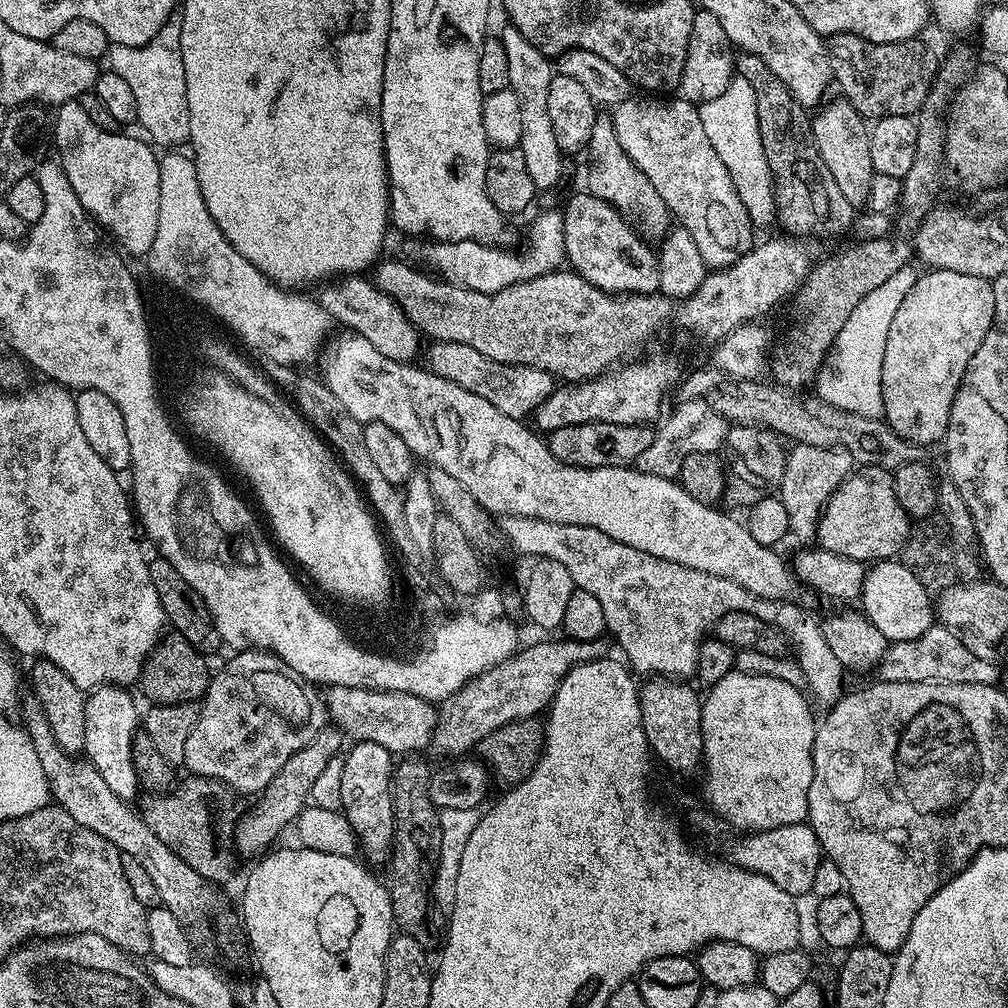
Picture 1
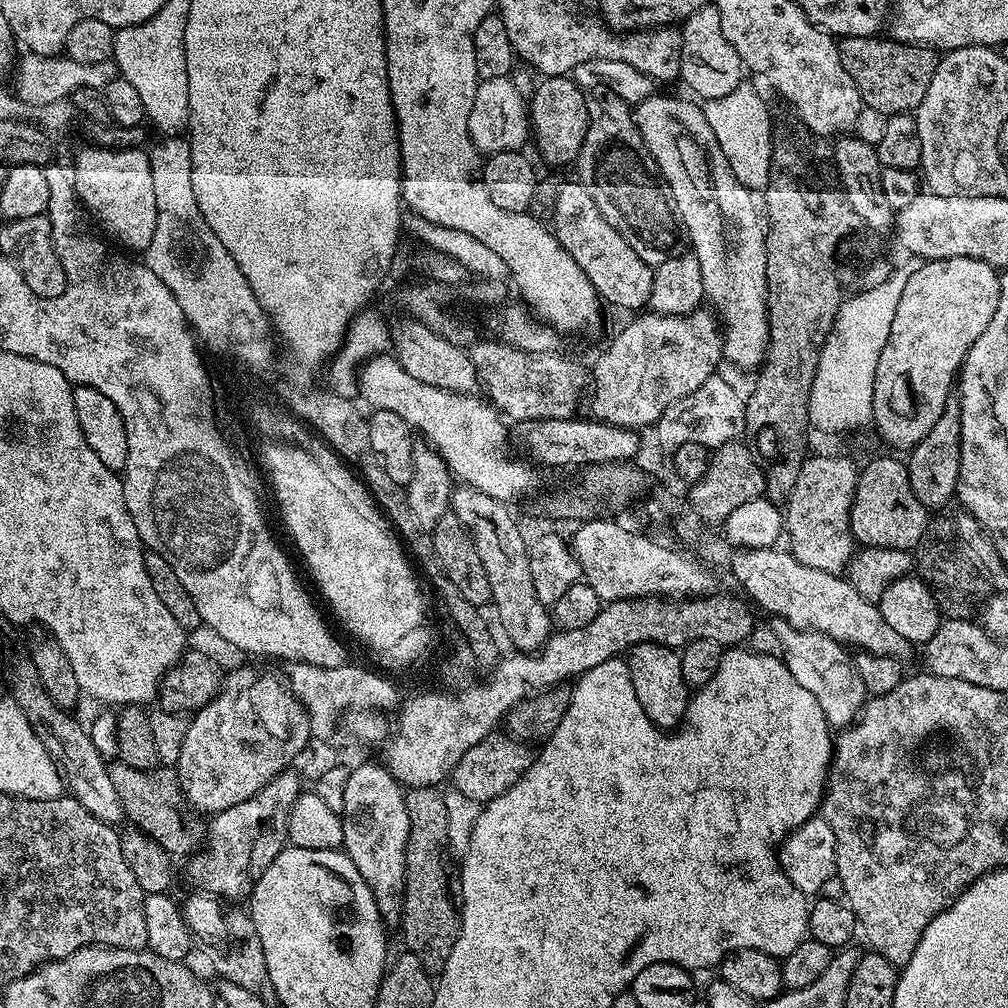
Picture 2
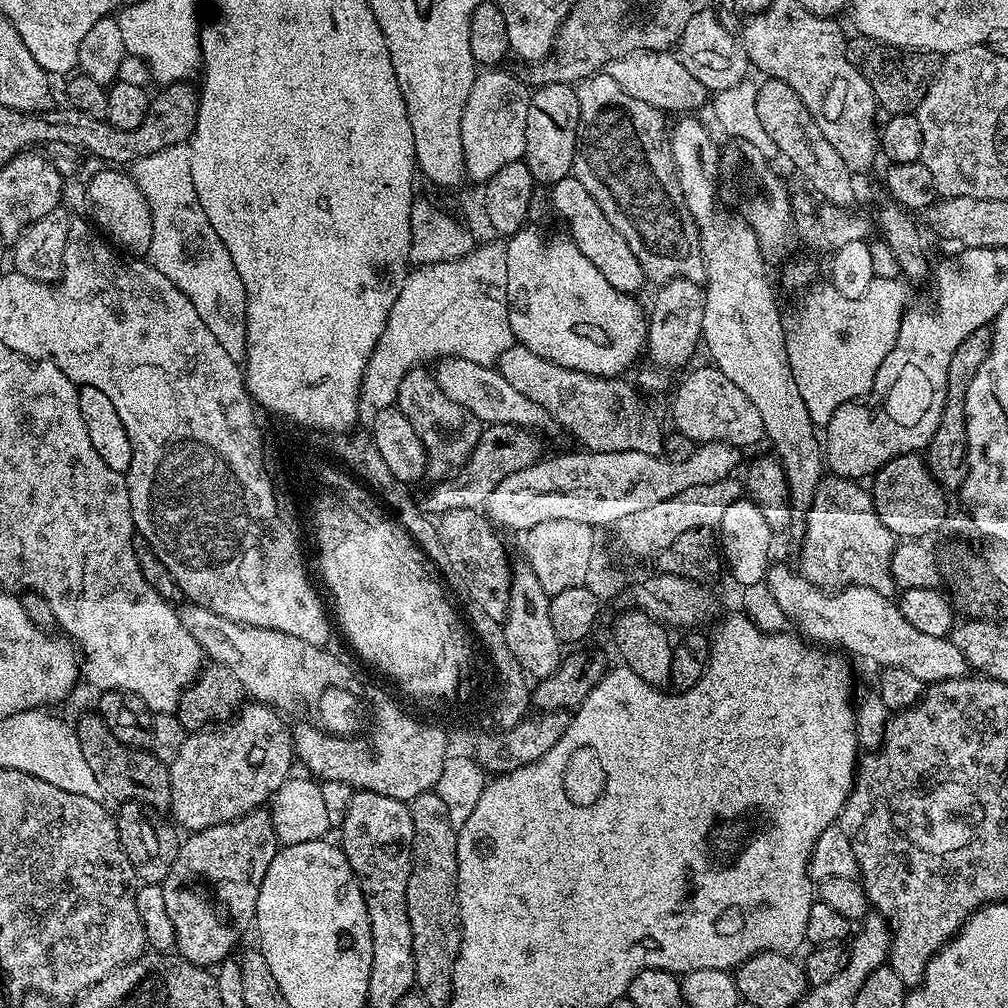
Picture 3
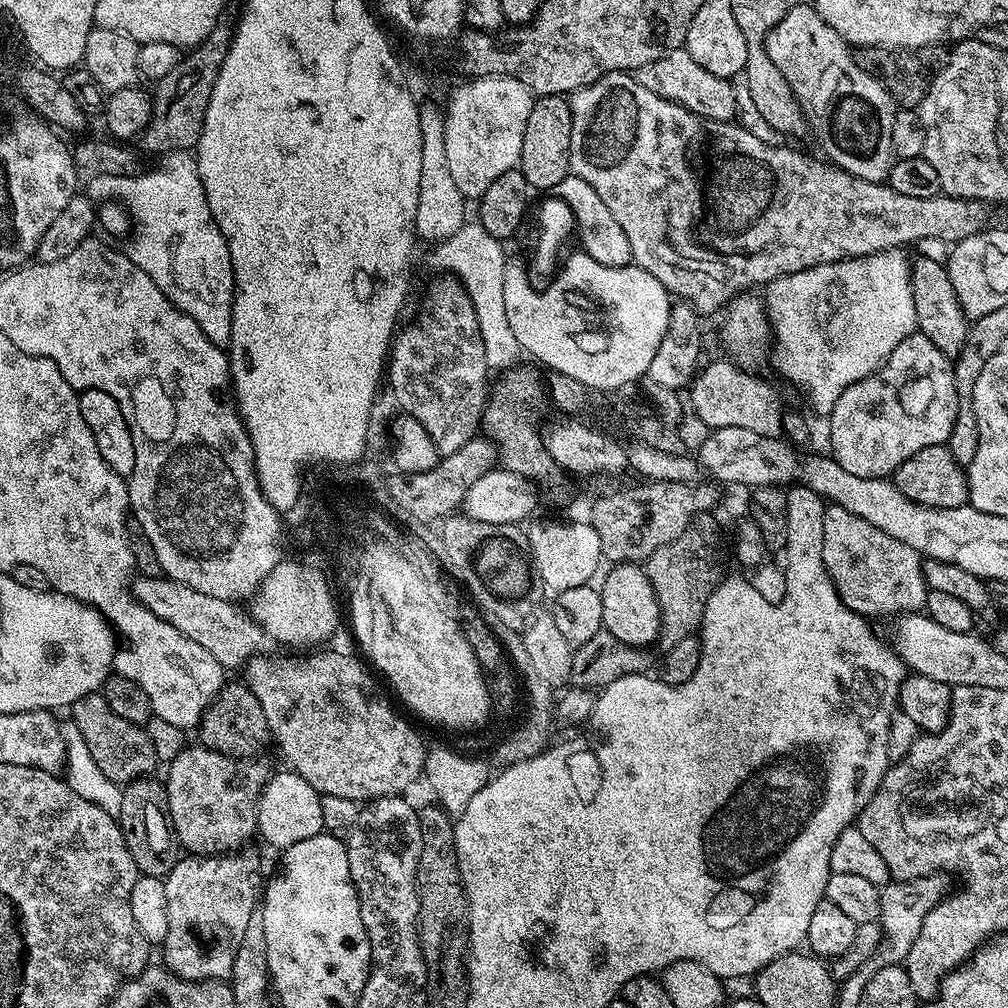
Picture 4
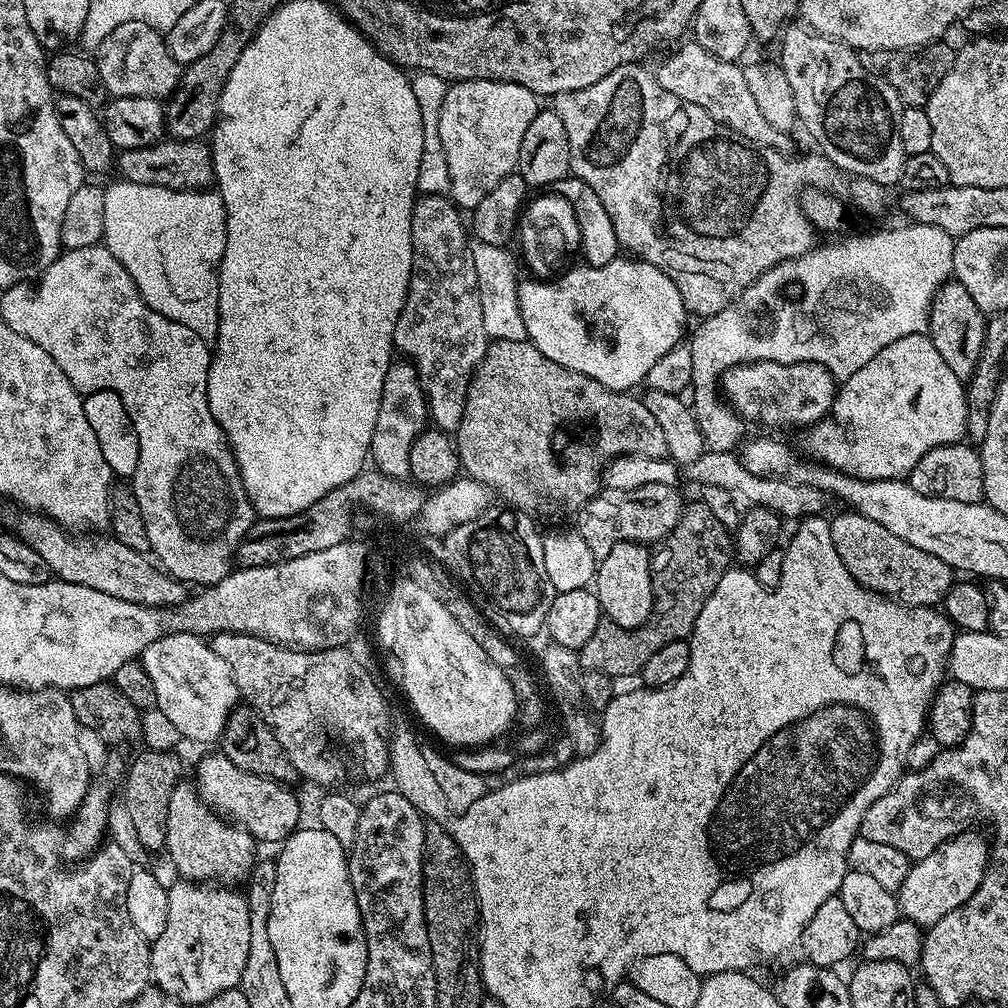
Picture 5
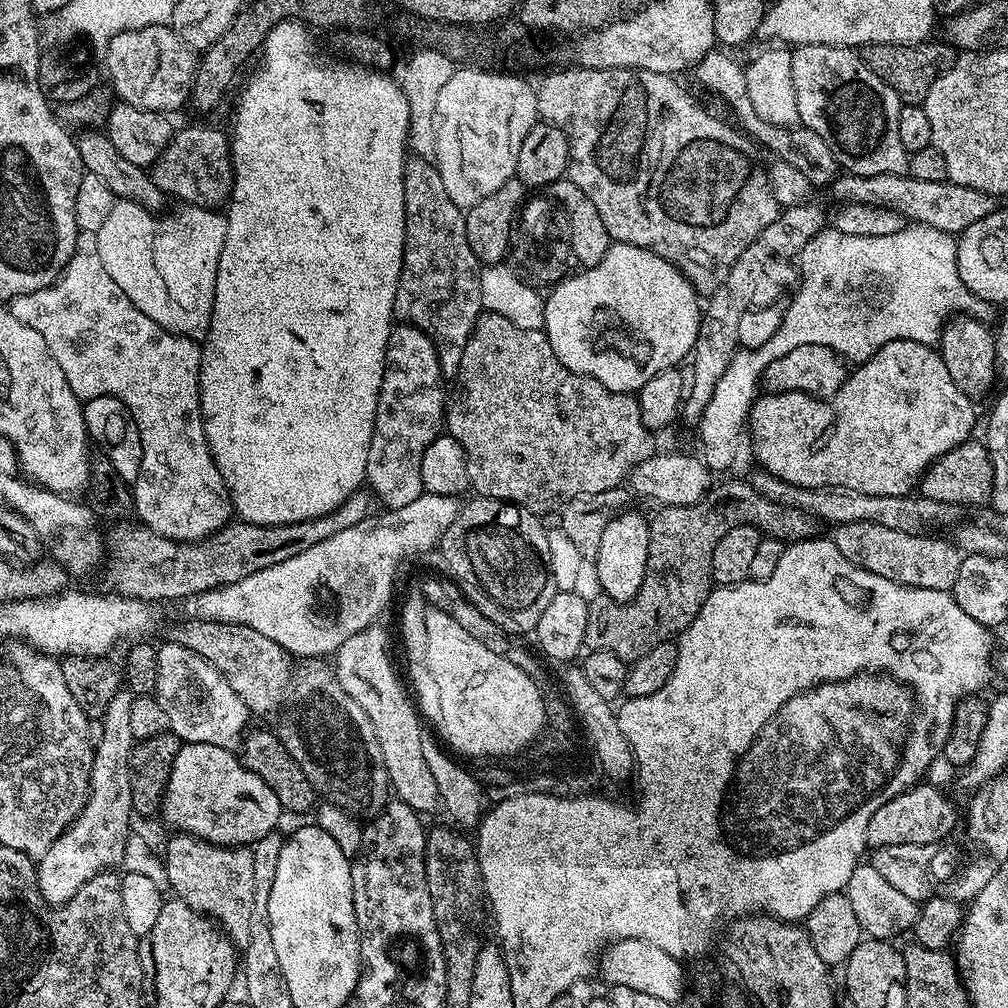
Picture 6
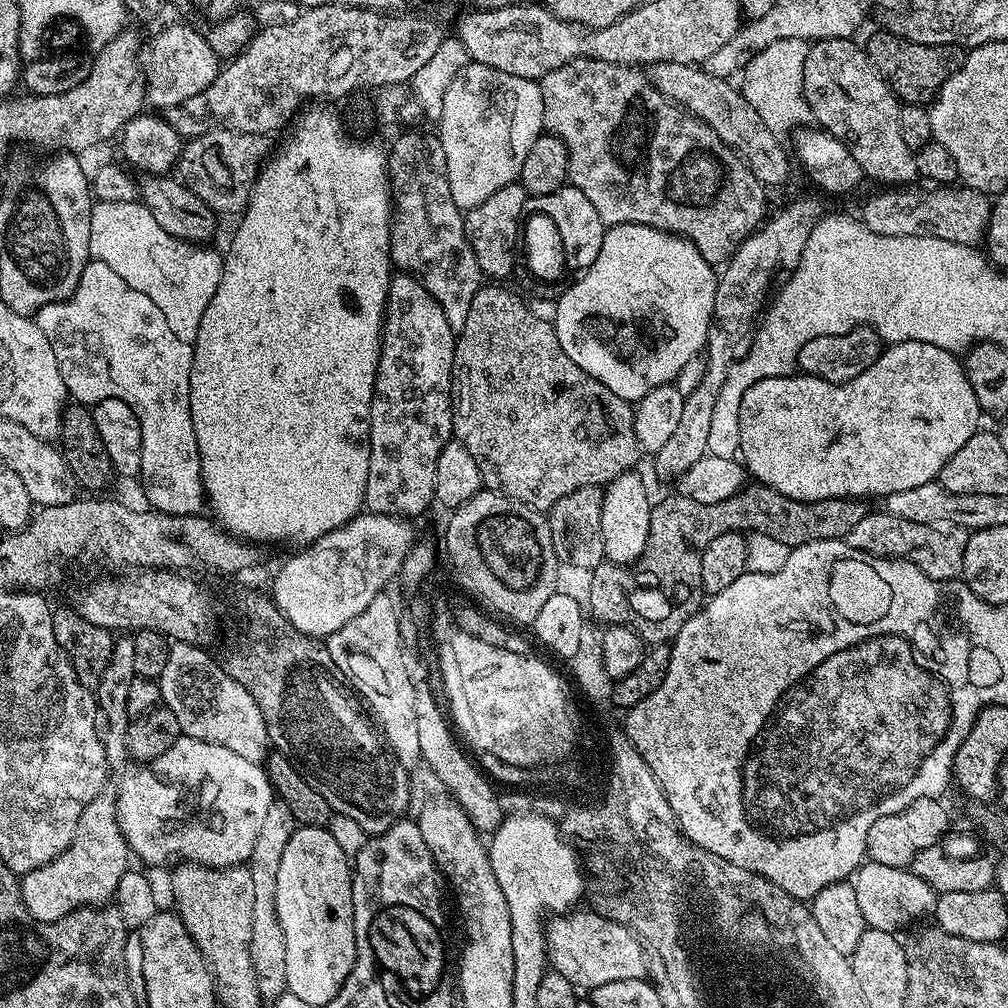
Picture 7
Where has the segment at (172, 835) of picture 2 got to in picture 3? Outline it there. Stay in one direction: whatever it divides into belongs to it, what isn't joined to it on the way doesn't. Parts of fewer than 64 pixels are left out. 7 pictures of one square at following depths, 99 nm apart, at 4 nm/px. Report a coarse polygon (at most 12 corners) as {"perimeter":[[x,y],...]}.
{"perimeter":[[99,714],[75,721],[105,797],[171,805],[169,765],[120,744]]}

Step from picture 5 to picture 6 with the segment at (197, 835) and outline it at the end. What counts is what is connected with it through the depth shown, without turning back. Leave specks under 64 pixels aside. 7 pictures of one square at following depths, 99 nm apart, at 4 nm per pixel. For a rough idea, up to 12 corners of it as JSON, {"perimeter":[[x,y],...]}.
{"perimeter":[[173,835],[162,855],[175,899],[250,938],[254,854]]}

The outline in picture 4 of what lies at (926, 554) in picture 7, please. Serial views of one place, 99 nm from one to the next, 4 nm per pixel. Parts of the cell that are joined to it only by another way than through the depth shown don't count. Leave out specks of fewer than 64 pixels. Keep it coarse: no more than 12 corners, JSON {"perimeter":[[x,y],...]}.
{"perimeter":[[828,504],[822,562],[865,618],[927,605],[924,560]]}

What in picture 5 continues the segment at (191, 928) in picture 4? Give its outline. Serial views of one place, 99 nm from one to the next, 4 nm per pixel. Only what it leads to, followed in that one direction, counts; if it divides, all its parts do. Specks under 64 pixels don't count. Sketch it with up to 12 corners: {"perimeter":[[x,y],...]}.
{"perimeter":[[183,878],[151,941],[151,983],[198,1006],[237,987],[248,897]]}

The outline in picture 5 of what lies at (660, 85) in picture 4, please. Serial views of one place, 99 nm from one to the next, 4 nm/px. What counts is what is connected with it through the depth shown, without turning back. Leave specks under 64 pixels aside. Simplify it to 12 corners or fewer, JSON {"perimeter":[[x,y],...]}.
{"perimeter":[[688,40],[656,69],[664,90],[785,154],[793,135],[758,110],[739,63]]}

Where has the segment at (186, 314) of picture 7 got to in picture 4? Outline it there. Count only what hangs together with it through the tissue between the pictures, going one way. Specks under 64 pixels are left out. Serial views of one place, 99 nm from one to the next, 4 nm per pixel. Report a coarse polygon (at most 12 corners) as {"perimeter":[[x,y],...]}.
{"perimeter":[[90,179],[126,255],[226,346],[234,270],[199,184]]}

